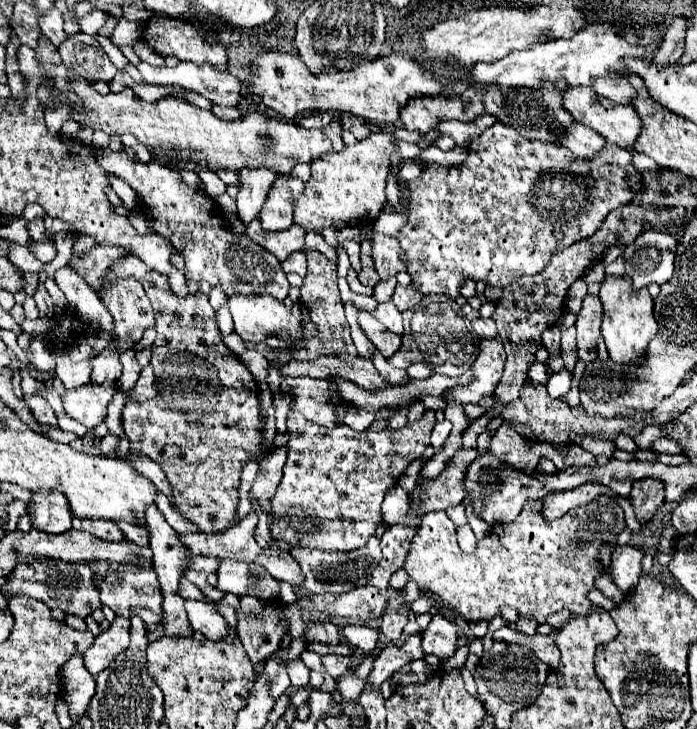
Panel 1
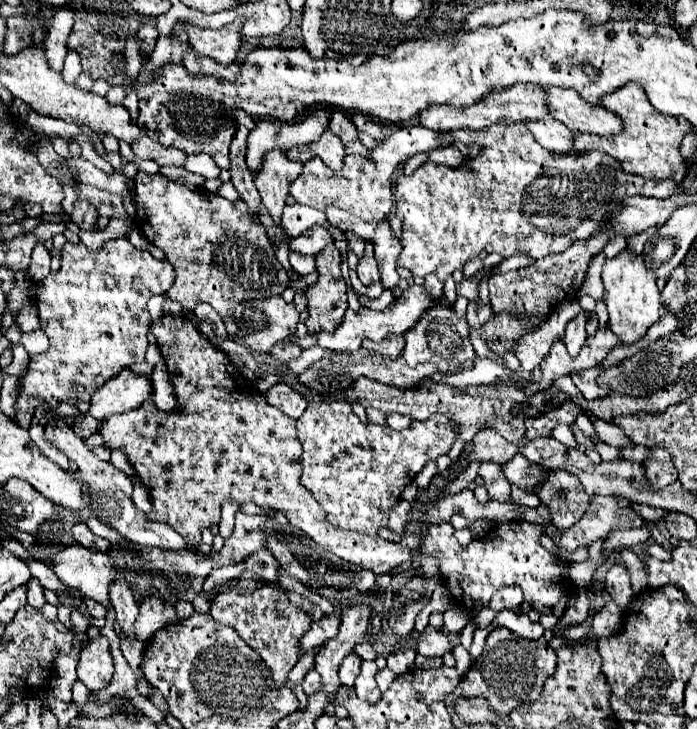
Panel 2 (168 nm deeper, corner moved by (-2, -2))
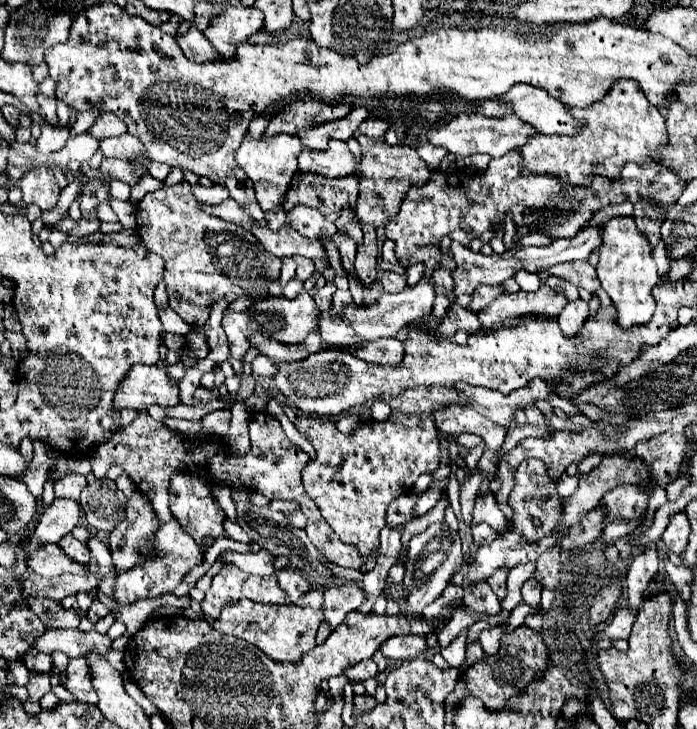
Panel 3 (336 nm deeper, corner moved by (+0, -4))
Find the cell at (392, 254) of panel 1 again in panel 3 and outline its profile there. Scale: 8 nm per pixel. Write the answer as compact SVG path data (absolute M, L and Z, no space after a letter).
M385 271L381 277L381 283L383 283L385 293L401 293L407 287L407 275Z

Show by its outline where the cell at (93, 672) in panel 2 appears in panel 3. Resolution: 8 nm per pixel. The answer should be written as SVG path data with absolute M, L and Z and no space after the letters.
M83 657L69 661L67 681L63 683L63 687L75 697L75 701L81 701L87 705L97 705L95 689L91 685L91 675L87 669L87 661L83 661Z

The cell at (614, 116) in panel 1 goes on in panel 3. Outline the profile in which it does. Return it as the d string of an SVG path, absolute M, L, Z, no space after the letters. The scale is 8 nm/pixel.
M513 85L509 93L499 97L499 101L511 103L513 113L539 133L575 135L579 131L579 121L571 117L571 111L563 103L543 93L539 87Z

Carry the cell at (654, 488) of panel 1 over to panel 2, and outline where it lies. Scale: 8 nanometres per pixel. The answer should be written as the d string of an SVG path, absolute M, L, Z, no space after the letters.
M663 447L651 449L651 457L645 459L645 477L653 491L665 489L671 481L677 481L677 469L669 459L669 453Z

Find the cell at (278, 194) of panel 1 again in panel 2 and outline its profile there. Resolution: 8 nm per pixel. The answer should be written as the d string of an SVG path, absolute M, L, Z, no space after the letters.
M269 151L269 155L265 157L265 167L261 167L261 171L257 171L257 175L253 177L263 205L267 207L277 227L281 225L285 195L289 193L289 187L297 179L297 175L301 175L301 169L303 163L289 161L283 151Z

